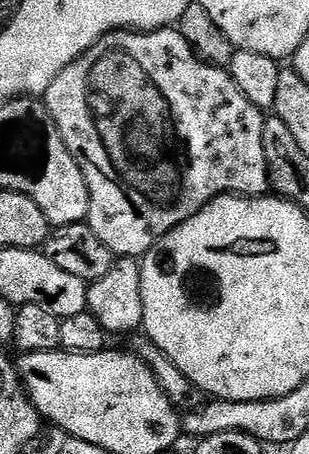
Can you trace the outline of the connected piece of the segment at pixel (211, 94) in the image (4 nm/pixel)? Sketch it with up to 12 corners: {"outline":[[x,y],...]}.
{"outline":[[180,30],[45,90],[89,228],[144,257],[270,190],[266,116]]}

